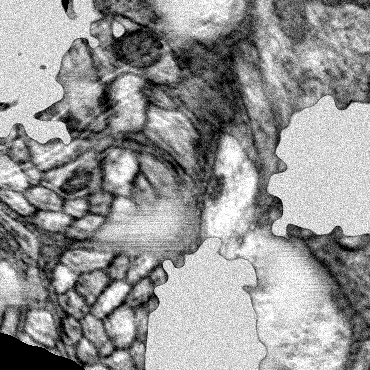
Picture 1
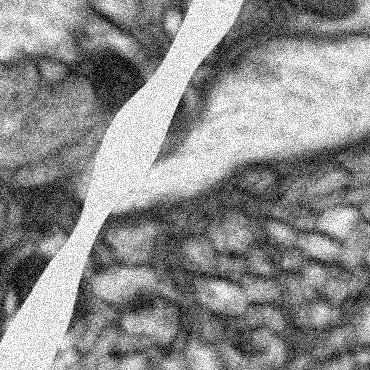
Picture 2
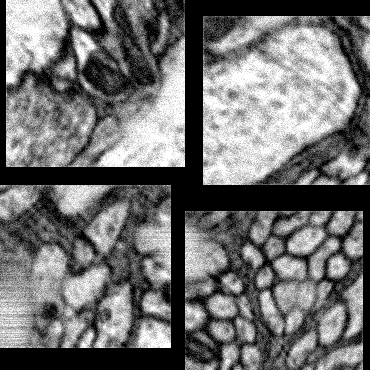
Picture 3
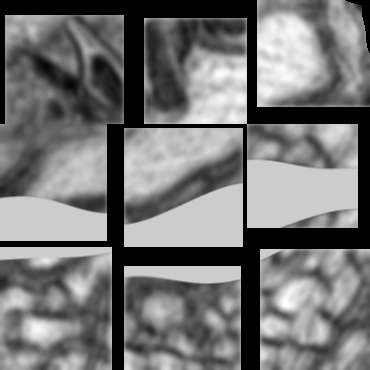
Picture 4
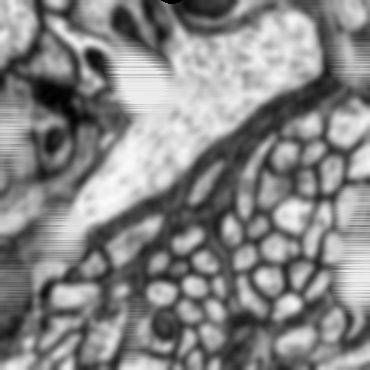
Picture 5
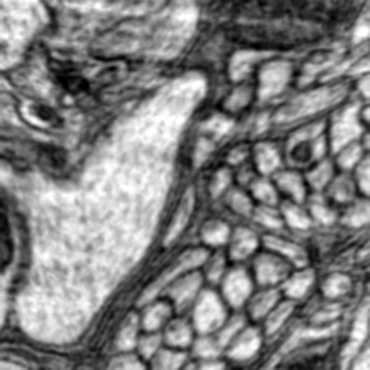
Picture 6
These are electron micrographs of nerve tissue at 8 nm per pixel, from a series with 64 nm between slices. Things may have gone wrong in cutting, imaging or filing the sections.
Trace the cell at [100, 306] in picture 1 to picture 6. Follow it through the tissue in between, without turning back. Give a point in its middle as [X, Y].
[236, 283]

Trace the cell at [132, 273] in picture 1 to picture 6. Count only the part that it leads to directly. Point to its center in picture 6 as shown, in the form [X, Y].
[217, 232]

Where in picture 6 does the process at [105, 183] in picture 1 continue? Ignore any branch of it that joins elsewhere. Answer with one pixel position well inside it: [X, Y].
[267, 153]

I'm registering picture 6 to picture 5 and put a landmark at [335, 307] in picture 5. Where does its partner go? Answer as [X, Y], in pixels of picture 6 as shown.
[305, 331]

